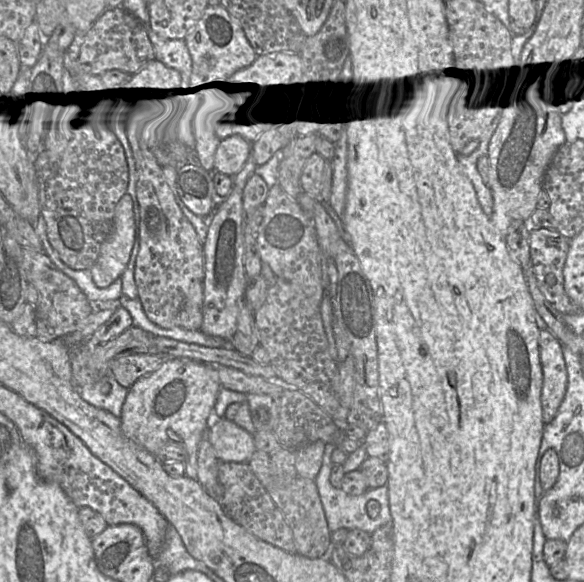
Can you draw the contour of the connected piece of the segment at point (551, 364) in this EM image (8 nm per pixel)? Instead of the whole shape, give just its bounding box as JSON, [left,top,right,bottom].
[539,329,567,424]

